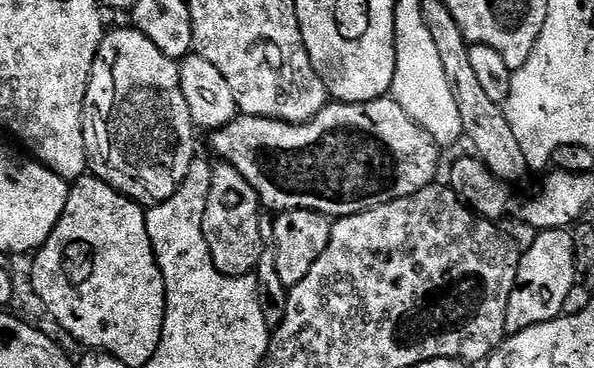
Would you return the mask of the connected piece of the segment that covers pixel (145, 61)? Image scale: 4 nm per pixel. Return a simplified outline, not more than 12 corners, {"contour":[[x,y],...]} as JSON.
{"contour":[[109,30],[84,102],[91,174],[145,208],[198,155],[177,60]]}

